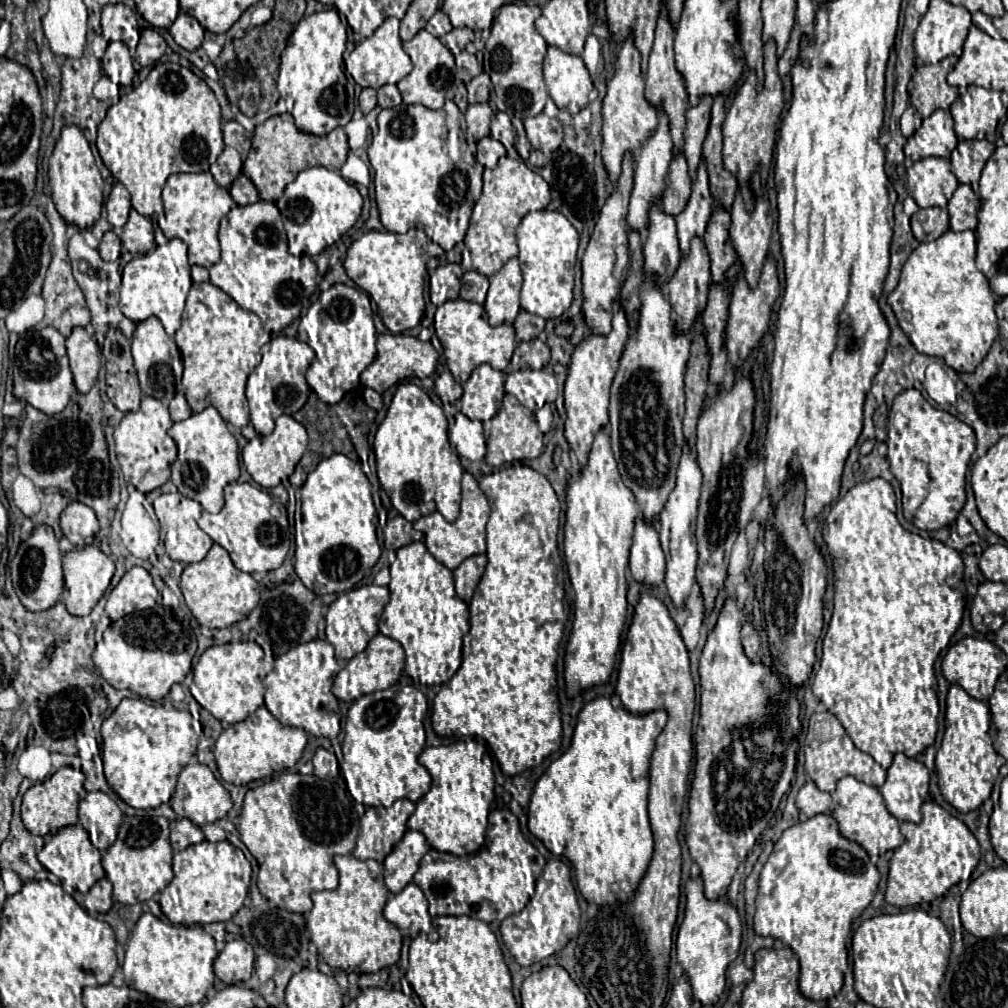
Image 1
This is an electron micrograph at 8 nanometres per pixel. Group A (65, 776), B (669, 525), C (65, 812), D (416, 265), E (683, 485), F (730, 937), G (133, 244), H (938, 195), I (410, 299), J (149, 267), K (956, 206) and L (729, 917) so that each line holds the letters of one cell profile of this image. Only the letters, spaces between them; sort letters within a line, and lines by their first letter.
A C
B E
D I
F L
G
H
J
K

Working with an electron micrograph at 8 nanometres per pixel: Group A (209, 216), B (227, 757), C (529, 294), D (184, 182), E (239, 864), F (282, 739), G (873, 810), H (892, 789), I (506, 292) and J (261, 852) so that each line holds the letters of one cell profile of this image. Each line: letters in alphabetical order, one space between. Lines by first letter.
A D
B F
C
E
G
H
I
J

